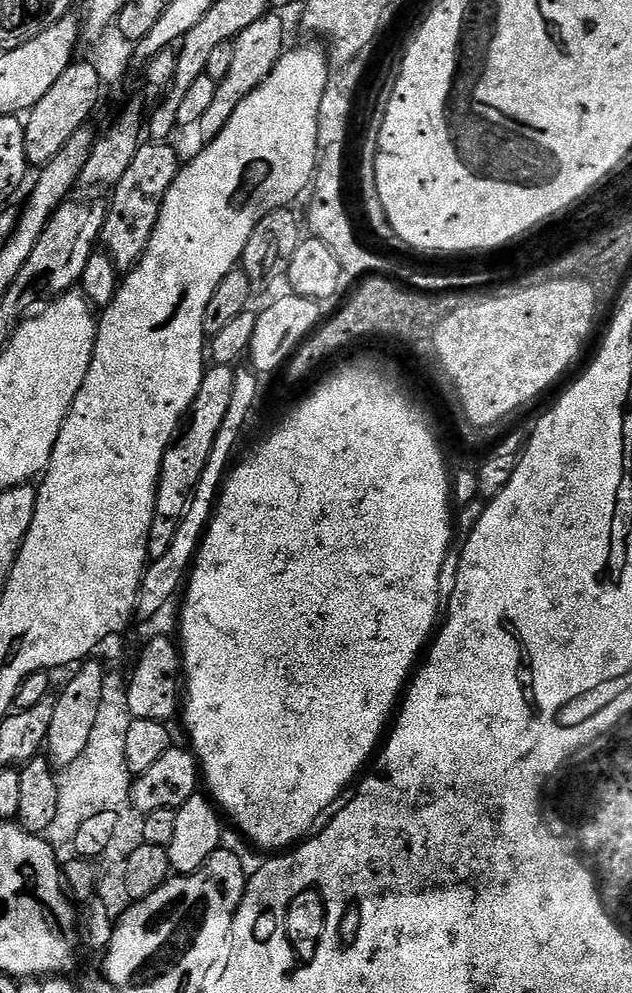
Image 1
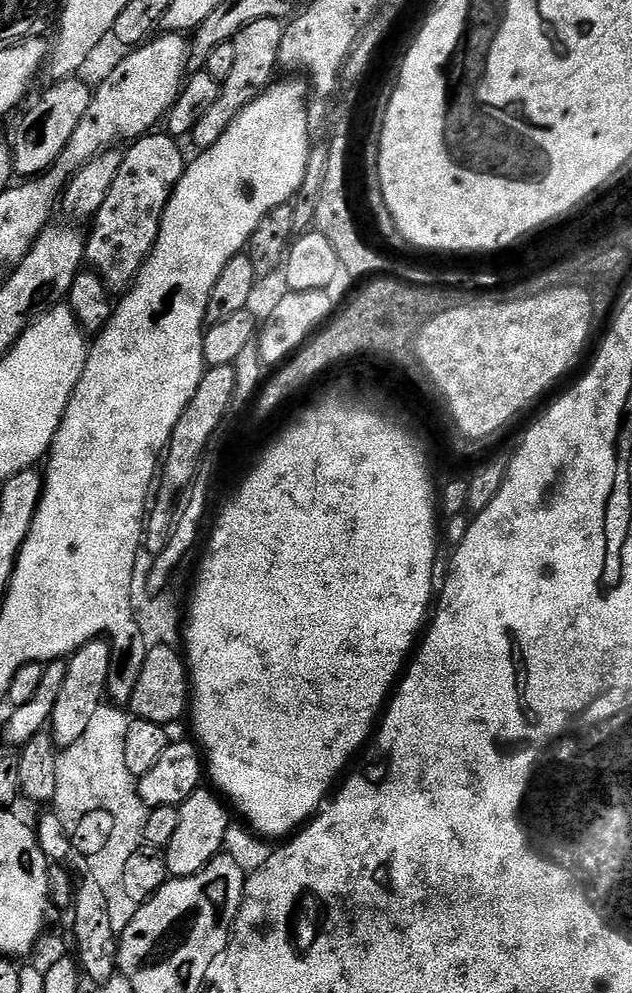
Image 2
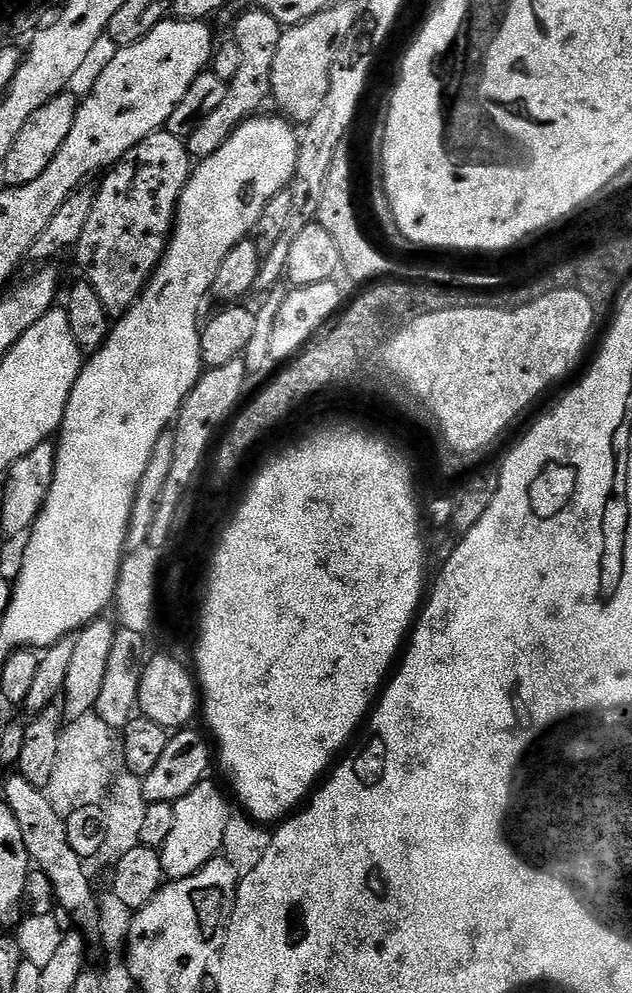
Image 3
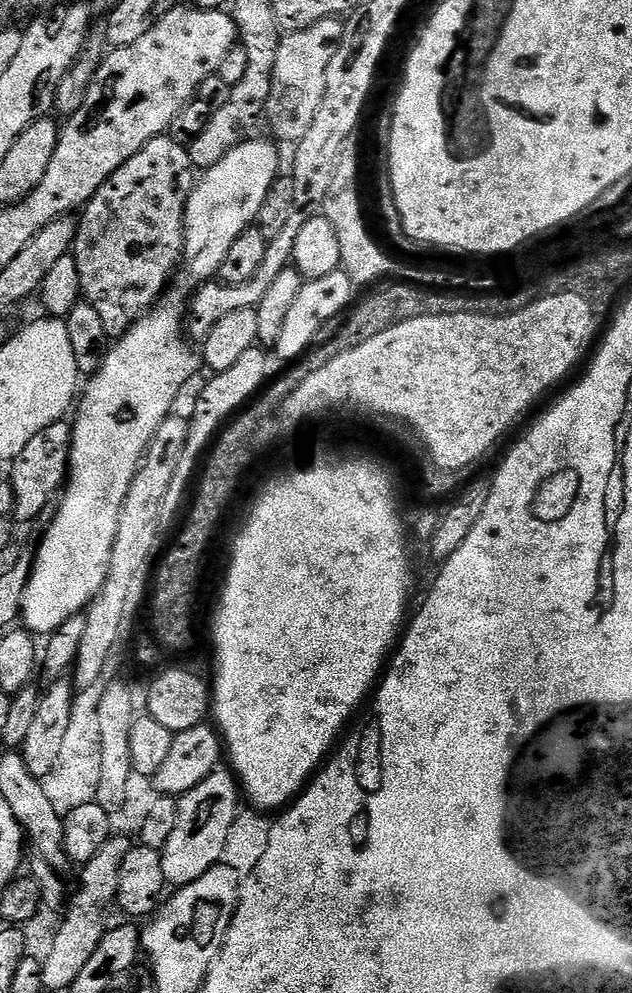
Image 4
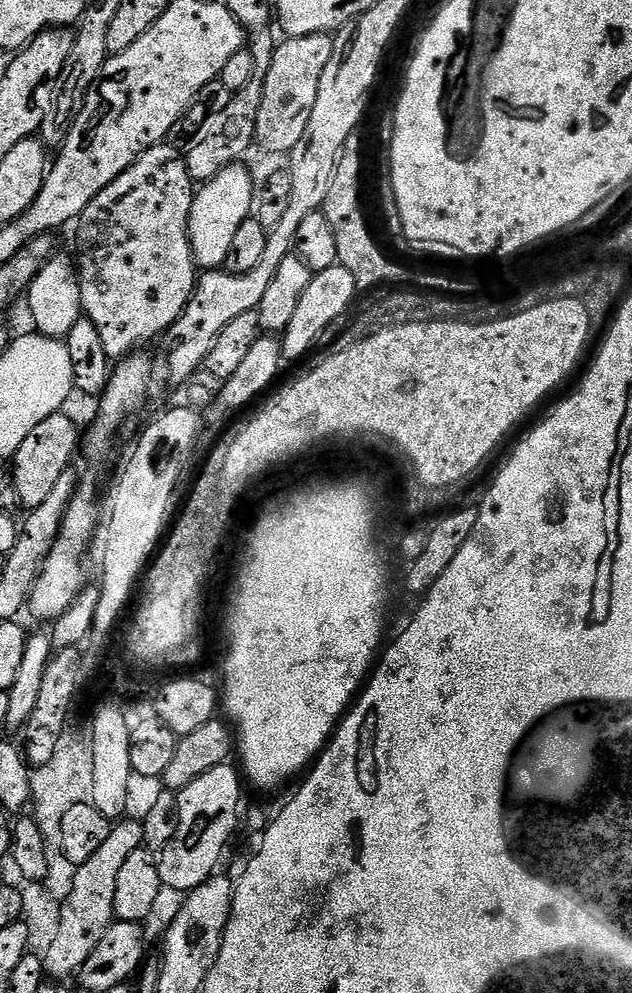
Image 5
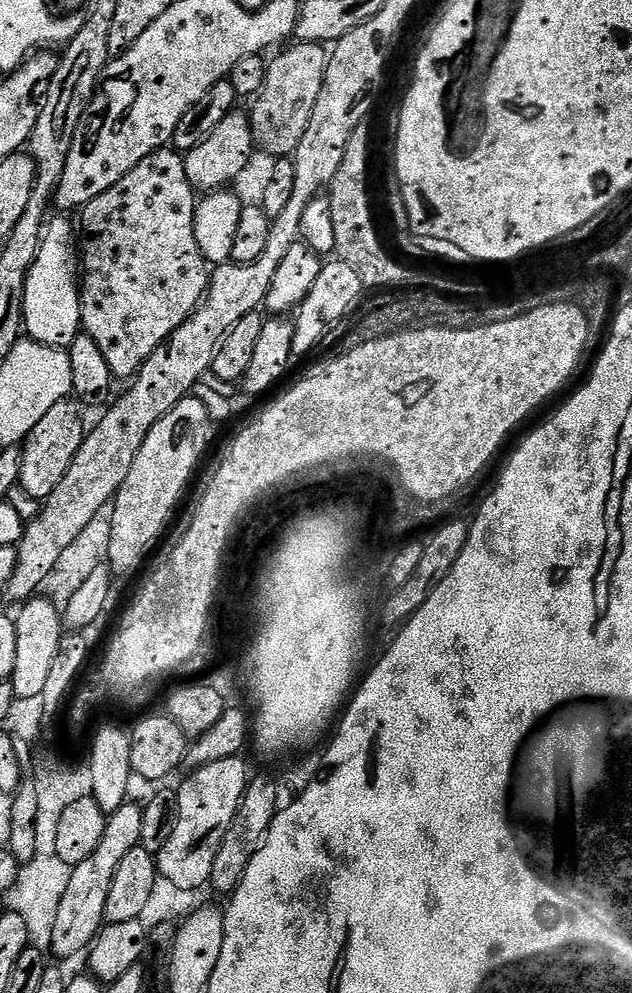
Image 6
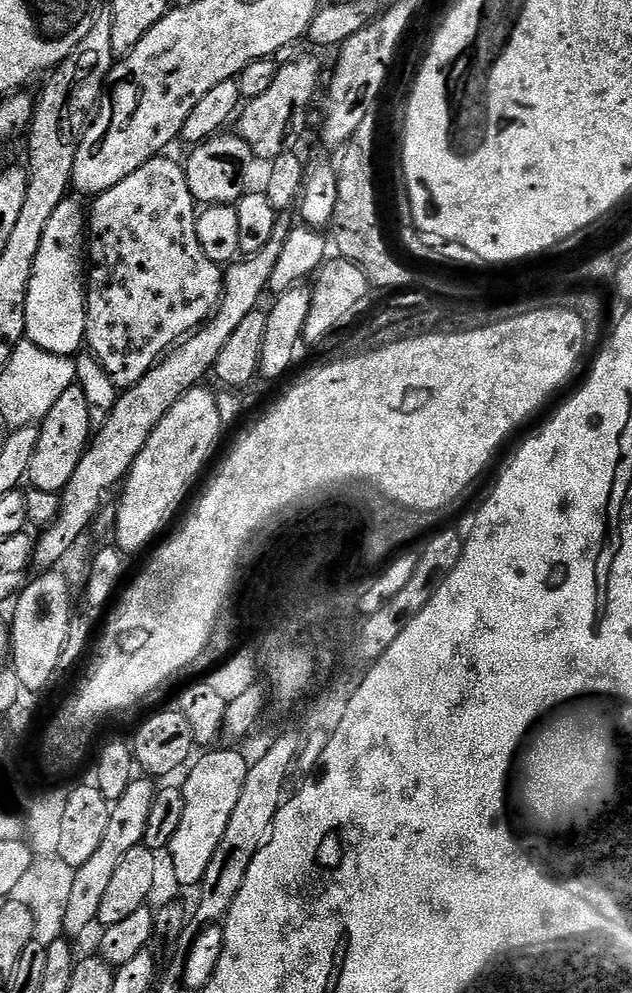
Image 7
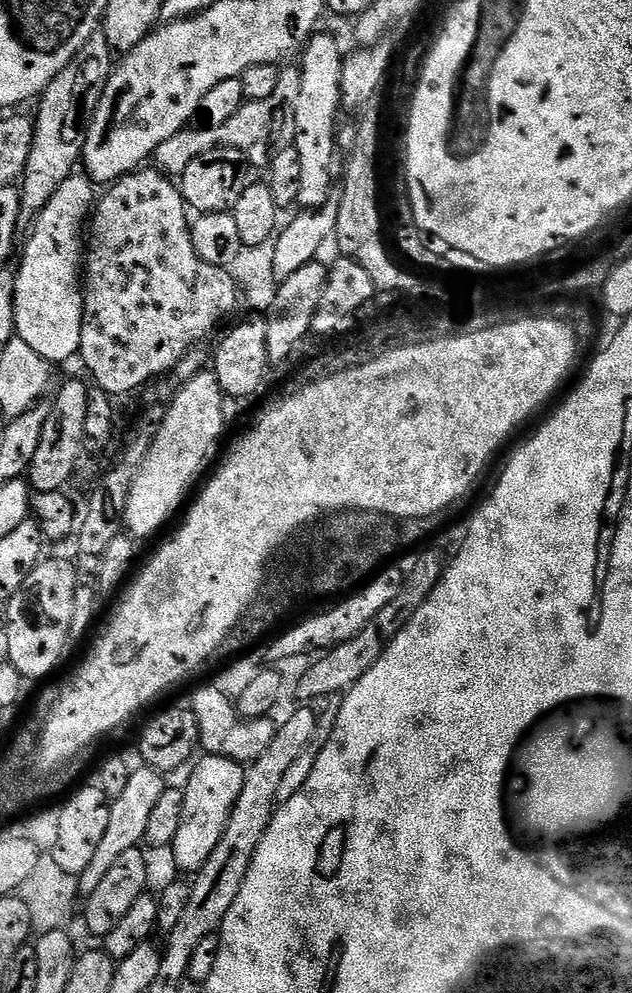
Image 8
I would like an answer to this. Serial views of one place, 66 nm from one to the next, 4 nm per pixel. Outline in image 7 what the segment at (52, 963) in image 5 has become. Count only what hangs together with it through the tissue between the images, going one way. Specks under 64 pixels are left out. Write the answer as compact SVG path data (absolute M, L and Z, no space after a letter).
M133 778L130 786L126 786L126 794L122 794L122 798L118 798L112 804L110 822L106 825L106 835L102 837L98 850L85 864L75 869L70 877L73 885L70 889L70 898L66 902L63 926L63 931L69 937L80 936L91 924L97 923L96 915L98 906L102 903L102 894L106 894L110 877L118 870L118 862L122 862L122 857L129 850L134 850L134 846L144 842L146 821L150 818L150 806L154 806L157 791L157 785L151 779Z

